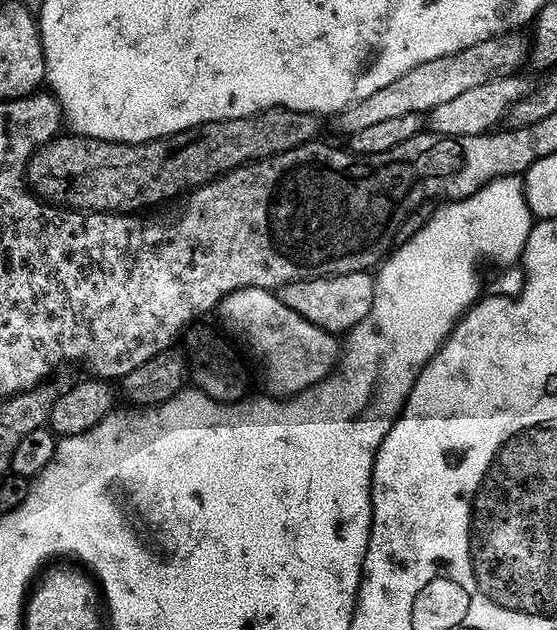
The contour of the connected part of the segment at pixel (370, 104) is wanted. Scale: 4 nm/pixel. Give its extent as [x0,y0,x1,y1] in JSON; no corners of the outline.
[341,33,532,135]

